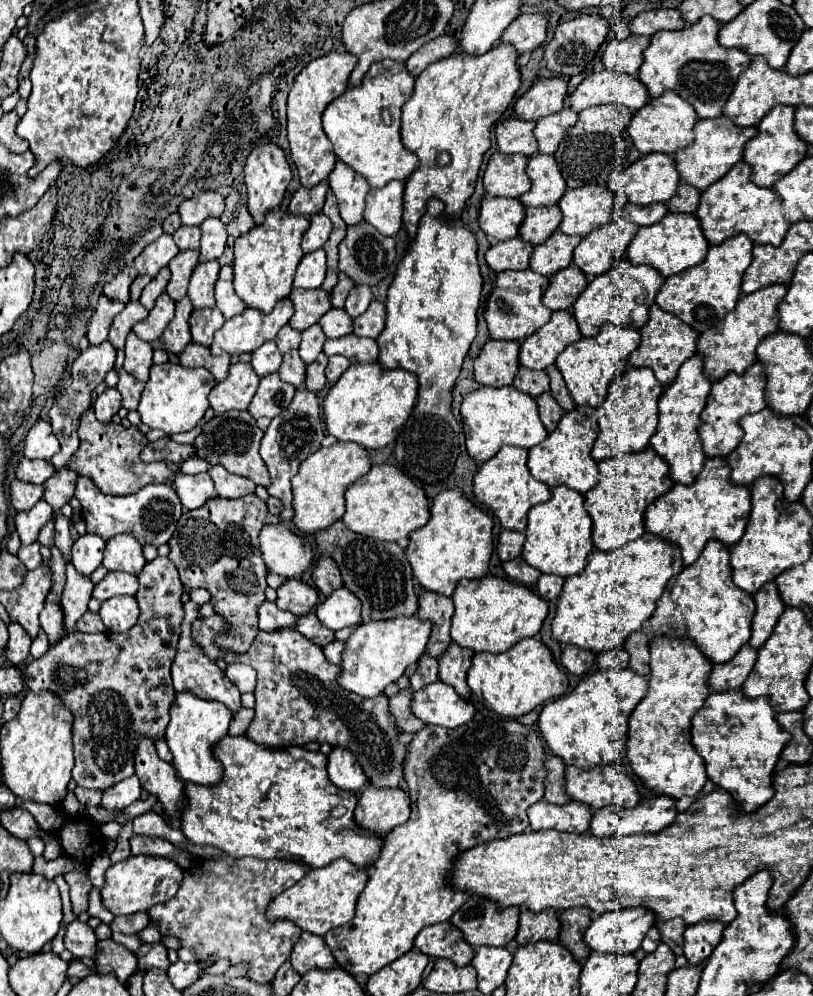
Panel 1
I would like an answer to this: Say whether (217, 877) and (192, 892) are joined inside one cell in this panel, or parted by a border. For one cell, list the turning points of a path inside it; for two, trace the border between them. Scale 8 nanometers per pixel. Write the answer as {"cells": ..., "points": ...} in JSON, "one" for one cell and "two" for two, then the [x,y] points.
{"cells":"one","points":[[202,881]]}

